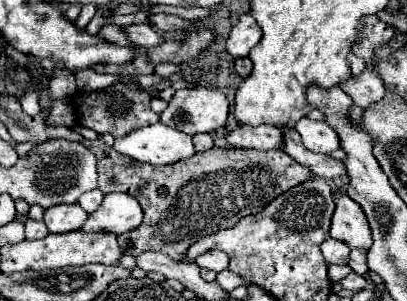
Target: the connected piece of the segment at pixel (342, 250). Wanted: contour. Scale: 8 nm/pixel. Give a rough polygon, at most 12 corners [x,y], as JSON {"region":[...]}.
{"region":[[328,237],[322,253],[328,265],[346,265],[350,247]]}

